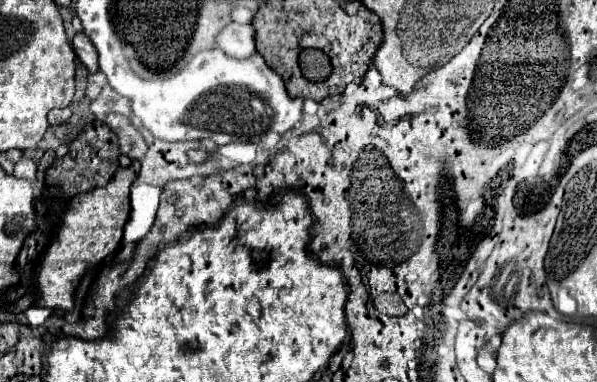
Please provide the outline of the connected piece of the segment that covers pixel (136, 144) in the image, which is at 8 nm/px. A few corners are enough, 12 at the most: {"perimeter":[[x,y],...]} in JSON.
{"perimeter":[[122,114],[104,122],[118,136],[120,152],[140,160],[148,146],[138,128]]}

